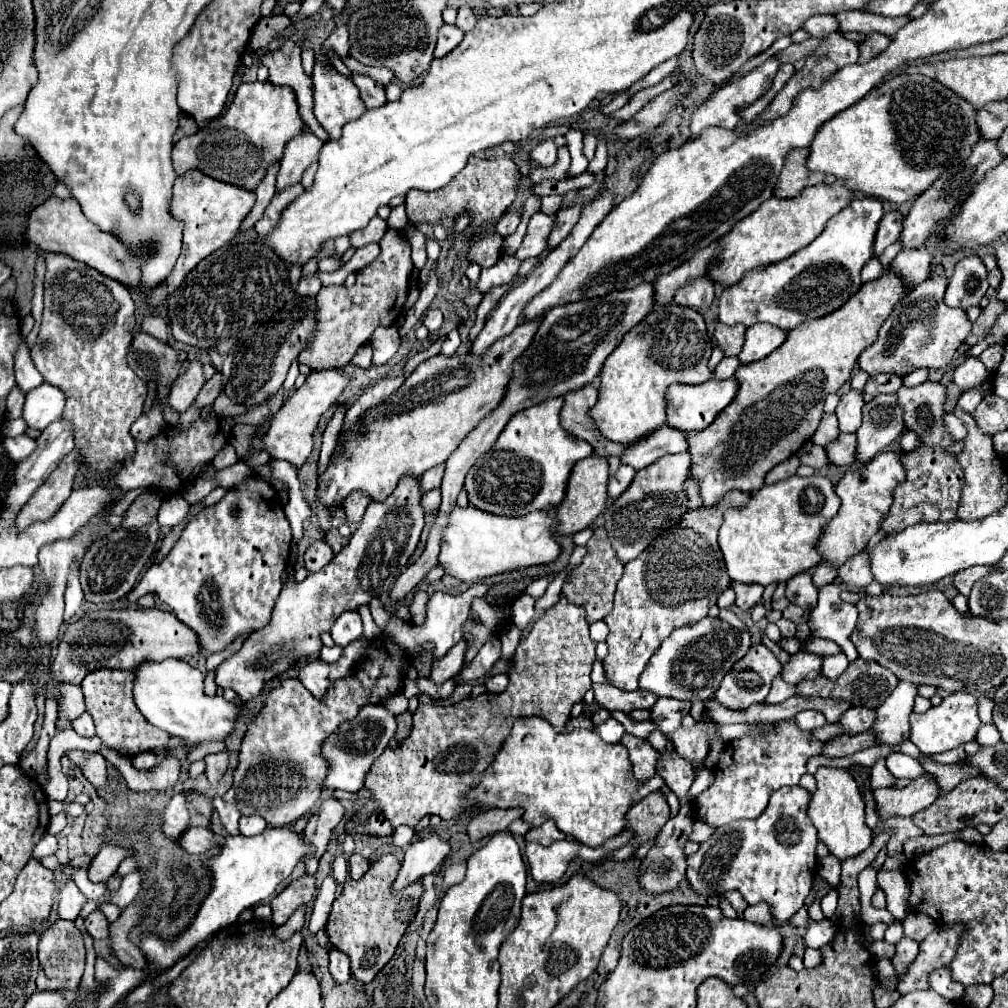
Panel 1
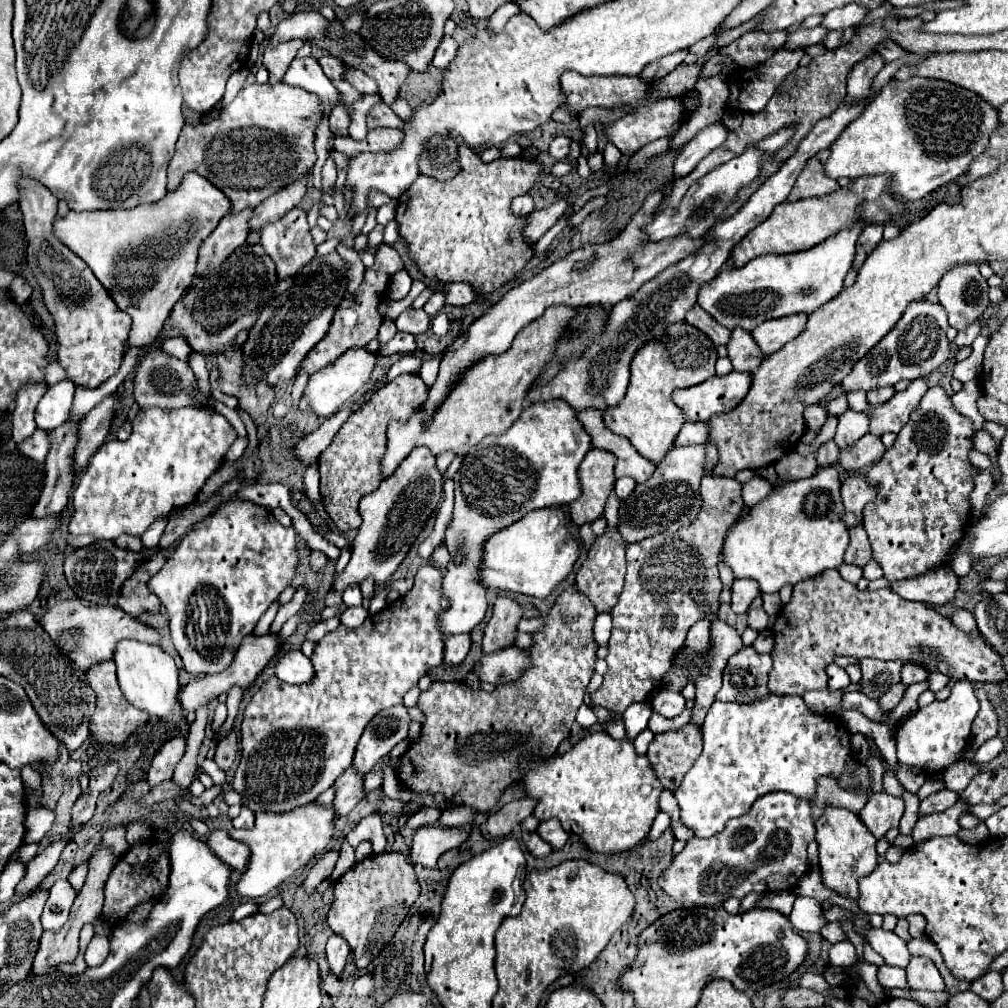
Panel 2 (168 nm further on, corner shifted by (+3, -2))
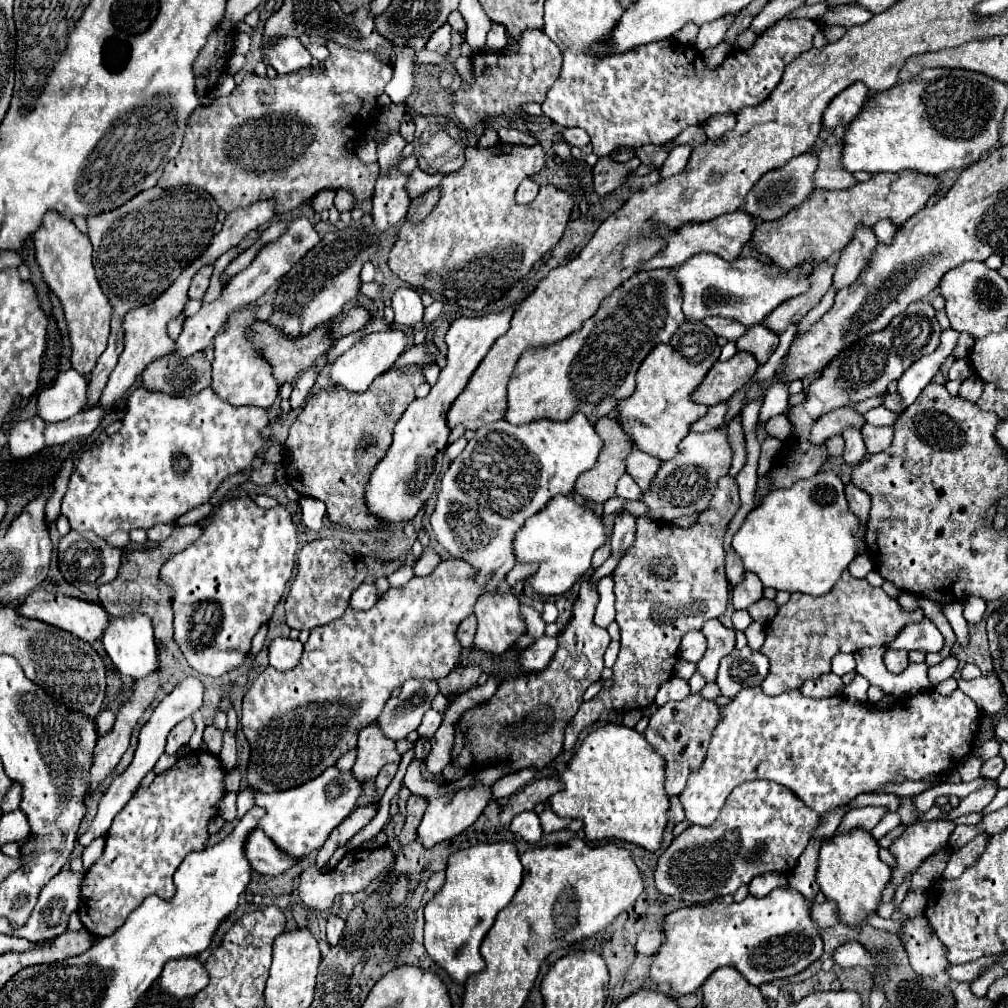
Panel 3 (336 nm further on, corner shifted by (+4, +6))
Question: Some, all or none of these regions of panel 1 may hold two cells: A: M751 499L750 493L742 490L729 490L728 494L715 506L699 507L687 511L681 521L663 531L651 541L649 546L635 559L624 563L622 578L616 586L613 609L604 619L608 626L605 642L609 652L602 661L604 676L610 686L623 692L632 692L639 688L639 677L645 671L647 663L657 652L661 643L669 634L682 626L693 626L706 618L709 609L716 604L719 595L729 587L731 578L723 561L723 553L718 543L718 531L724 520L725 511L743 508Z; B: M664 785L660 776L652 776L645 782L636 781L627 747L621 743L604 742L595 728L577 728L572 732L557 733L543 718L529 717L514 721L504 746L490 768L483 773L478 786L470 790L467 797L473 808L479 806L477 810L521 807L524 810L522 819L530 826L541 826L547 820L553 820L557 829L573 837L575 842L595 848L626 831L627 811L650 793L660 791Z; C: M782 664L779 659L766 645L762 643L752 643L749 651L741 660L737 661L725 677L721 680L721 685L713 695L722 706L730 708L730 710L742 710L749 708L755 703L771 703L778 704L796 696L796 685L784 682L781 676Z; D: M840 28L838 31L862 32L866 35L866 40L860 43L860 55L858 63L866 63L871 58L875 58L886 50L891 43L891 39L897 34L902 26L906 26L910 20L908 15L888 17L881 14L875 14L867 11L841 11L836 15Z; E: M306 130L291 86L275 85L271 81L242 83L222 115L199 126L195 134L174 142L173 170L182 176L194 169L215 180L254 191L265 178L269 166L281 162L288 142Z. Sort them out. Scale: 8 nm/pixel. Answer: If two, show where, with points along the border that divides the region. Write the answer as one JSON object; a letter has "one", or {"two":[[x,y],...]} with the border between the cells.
{"A":"one","B":"one","C":{"two":[[777,674],[771,681],[770,690],[764,699],[765,702]]},"D":{"two":[[866,35],[877,32],[890,39]]},"E":"one"}

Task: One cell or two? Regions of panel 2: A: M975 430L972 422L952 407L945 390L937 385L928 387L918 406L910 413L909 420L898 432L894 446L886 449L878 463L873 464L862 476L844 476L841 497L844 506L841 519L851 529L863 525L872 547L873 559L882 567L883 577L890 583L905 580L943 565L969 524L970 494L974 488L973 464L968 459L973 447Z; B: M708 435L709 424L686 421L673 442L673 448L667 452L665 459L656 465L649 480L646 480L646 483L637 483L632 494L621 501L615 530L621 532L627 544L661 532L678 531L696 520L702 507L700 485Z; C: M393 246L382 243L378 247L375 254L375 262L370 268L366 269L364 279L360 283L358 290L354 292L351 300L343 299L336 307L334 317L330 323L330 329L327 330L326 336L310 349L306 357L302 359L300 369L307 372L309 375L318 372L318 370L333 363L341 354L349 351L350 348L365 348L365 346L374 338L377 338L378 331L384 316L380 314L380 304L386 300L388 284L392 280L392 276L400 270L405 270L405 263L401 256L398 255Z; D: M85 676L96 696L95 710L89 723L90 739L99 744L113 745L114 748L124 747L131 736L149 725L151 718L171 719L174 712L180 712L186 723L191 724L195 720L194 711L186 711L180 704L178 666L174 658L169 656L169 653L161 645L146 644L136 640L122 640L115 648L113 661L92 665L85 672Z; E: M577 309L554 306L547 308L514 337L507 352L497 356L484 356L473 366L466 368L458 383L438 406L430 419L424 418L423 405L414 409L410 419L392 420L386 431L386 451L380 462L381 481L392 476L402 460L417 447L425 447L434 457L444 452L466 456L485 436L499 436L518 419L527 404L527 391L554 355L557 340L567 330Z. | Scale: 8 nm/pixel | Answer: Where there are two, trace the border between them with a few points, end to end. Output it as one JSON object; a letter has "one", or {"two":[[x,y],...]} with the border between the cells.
{"A":{"two":[[865,475],[866,478],[876,484],[877,493],[863,508],[863,524]]},"B":{"two":[[704,445],[698,443],[673,447]]},"C":"one","D":{"two":[[113,660],[119,690],[137,709],[145,711],[151,717]]},"E":"one"}

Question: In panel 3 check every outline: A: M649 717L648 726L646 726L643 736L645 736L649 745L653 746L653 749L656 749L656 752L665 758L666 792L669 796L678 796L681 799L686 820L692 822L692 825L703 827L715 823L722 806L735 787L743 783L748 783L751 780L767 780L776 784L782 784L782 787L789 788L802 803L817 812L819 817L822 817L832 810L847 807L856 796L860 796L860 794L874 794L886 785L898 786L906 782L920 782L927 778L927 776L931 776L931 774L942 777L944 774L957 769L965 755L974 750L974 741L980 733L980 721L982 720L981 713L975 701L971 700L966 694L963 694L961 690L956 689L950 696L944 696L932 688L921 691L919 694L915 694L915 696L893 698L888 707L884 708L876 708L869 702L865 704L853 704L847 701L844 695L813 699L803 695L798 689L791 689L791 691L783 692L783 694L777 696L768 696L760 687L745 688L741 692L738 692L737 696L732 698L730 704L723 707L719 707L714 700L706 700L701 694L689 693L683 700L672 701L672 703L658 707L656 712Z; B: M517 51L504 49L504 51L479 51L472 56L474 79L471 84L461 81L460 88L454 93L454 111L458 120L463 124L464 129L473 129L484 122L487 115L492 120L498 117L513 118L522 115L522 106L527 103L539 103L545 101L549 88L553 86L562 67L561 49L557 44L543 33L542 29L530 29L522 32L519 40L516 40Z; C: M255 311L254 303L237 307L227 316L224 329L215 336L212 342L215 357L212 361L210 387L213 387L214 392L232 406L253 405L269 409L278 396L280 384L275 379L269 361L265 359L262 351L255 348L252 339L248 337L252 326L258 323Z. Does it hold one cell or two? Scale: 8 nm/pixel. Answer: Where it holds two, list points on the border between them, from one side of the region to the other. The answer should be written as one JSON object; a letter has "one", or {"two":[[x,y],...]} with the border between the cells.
{"A":{"two":[[720,707],[721,717],[712,729],[705,757],[687,778],[678,796]]},"B":"one","C":"one"}

